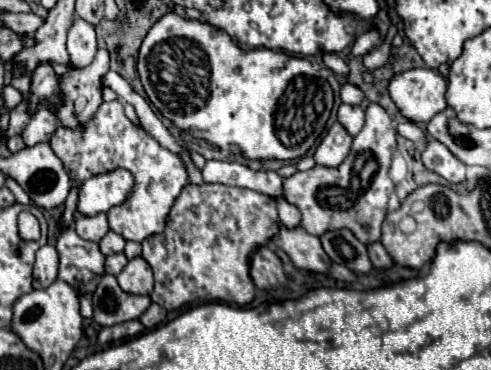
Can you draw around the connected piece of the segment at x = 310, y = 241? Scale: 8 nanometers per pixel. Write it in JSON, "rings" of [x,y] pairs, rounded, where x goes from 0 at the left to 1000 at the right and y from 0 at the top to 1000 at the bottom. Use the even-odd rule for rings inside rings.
{"rings":[[[566,605],[566,632],[550,649],[558,665],[574,670],[603,724],[611,730],[635,730],[635,735],[668,735],[672,697],[656,676],[652,643],[619,627],[615,611],[582,616],[578,605]]]}

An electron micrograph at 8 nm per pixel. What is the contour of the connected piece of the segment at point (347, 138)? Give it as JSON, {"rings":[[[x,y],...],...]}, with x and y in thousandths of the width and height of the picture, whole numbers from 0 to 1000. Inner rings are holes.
{"rings":[[[680,330],[676,346],[664,357],[656,384],[640,411],[640,432],[652,449],[688,449],[709,422],[717,395],[717,368],[701,351],[697,335]]]}

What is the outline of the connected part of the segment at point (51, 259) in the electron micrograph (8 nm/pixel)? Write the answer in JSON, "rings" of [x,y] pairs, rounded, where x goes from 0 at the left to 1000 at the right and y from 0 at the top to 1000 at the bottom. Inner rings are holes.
{"rings":[[[94,659],[73,681],[65,773],[98,778],[114,757],[114,735],[118,735],[118,681],[106,659]]]}

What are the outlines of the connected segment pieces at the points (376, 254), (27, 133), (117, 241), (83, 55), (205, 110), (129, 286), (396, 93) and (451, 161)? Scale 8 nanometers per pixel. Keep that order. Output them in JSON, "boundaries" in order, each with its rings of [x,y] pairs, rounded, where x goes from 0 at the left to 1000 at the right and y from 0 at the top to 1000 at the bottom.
{"boundaries":[[[[774,654],[766,659],[749,659],[749,686],[754,686],[754,703],[766,724],[794,724],[798,719],[798,697],[790,692],[790,681],[782,676],[782,665]]],[[[102,265],[86,270],[77,281],[77,292],[73,292],[65,324],[61,324],[61,335],[45,357],[45,373],[49,373],[53,395],[69,395],[77,384],[102,384],[106,357],[114,357],[114,335],[118,335],[118,319],[106,303]]],[[[224,622],[224,627],[204,649],[204,681],[208,681],[212,692],[236,686],[236,681],[248,681],[248,676],[253,676],[253,659],[257,659],[257,649],[253,649],[244,632],[236,632],[236,627]]],[[[151,49],[151,65],[138,86],[138,146],[143,146],[143,173],[163,184],[179,178],[196,151],[191,70],[171,59],[167,49]]],[[[334,38],[297,92],[277,173],[285,222],[305,276],[367,351],[448,403],[491,414],[509,432],[607,432],[660,357],[676,297],[676,238],[623,162],[562,135],[493,135],[473,103],[420,54]]],[[[289,692],[269,697],[236,751],[240,751],[244,778],[261,795],[301,800],[310,789],[310,773],[314,773],[310,730],[301,724],[301,708]]],[[[839,184],[802,200],[790,222],[790,254],[815,308],[839,330],[872,330],[908,292],[908,216],[880,184]]],[[[892,378],[868,384],[859,405],[859,443],[921,497],[937,497],[949,486],[949,449]]]]}

